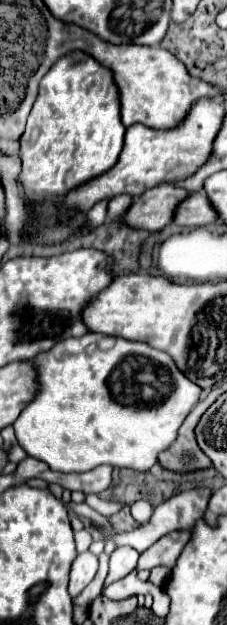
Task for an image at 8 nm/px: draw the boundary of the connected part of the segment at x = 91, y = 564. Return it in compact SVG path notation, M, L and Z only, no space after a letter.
M90 552L78 554L76 560L72 562L72 570L70 570L70 586L68 586L68 594L72 598L76 598L86 586L88 582L94 578L98 570L98 558Z

